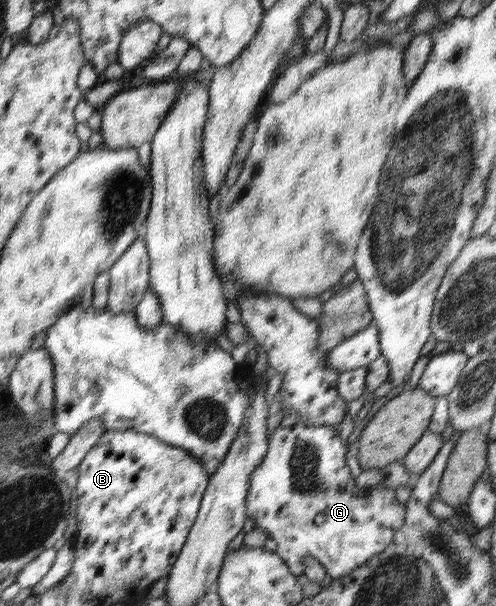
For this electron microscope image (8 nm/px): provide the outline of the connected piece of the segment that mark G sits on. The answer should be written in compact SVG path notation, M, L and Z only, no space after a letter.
M291 413L284 415L268 441L267 455L249 479L246 518L249 528L264 529L269 538L277 542L277 556L294 576L304 573L305 566L301 559L311 556L325 567L326 574L333 580L342 578L390 546L395 532L403 525L406 506L395 497L395 489L360 489L356 485L349 469L346 469L350 441L341 439L337 426L307 425Z

